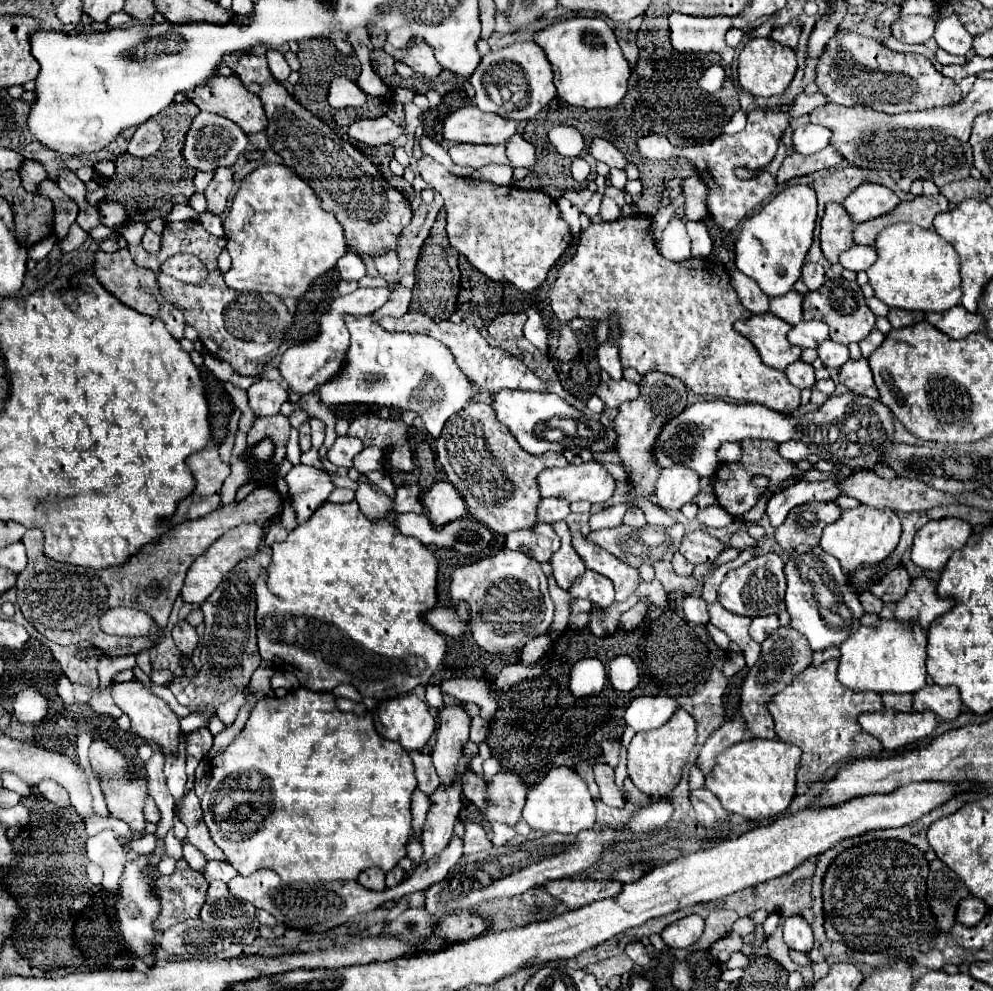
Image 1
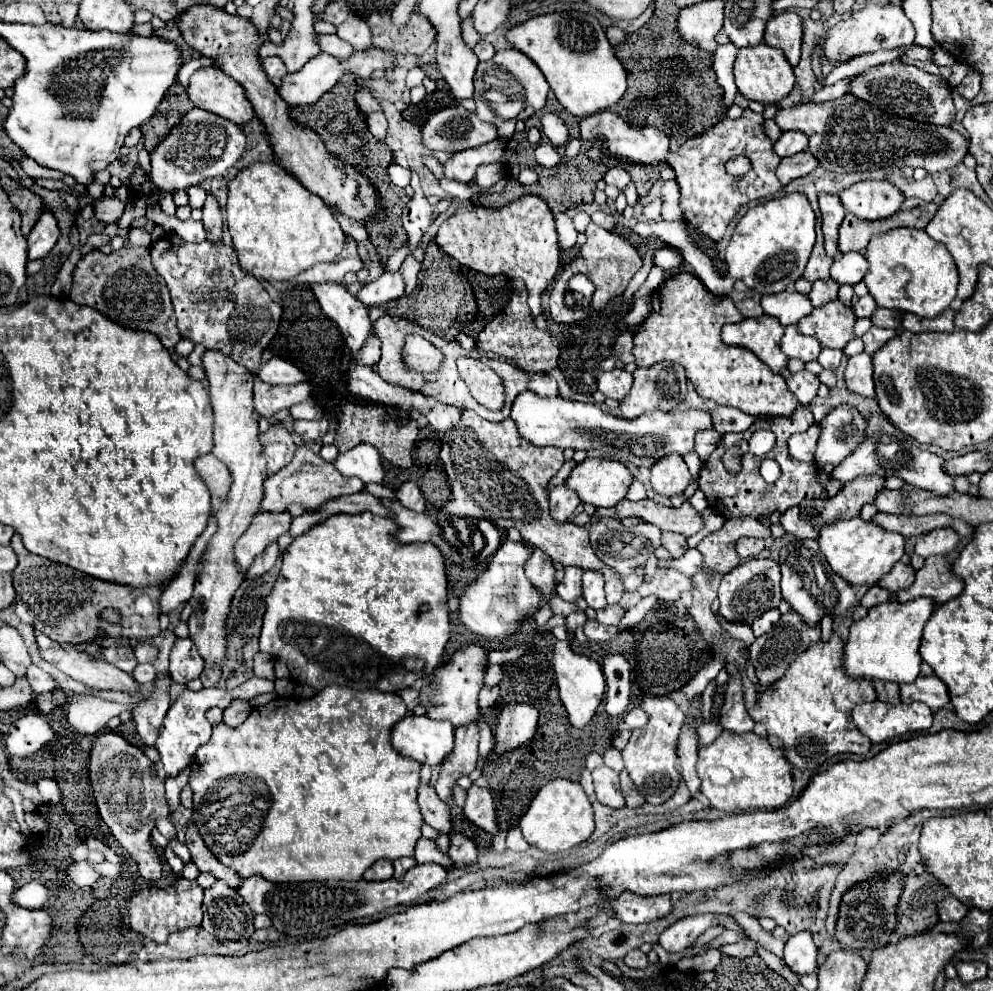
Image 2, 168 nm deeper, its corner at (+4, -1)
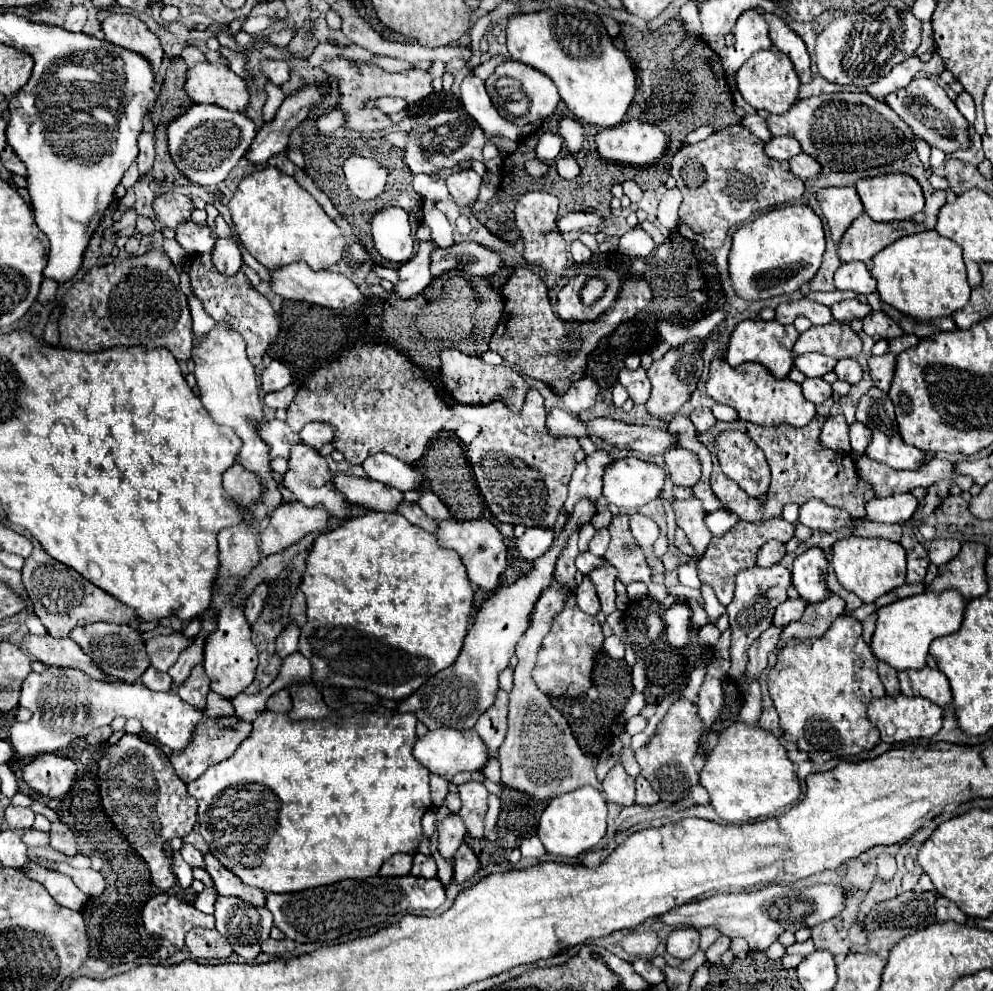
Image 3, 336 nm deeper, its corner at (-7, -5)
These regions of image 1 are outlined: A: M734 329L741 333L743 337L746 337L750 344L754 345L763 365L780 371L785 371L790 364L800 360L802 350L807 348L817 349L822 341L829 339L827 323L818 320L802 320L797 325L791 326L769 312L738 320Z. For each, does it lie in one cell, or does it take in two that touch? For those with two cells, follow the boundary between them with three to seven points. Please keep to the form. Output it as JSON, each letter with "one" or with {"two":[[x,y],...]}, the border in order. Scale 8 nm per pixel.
{"A":{"two":[[791,326],[786,333],[787,340],[792,345],[797,345],[803,349]]}}

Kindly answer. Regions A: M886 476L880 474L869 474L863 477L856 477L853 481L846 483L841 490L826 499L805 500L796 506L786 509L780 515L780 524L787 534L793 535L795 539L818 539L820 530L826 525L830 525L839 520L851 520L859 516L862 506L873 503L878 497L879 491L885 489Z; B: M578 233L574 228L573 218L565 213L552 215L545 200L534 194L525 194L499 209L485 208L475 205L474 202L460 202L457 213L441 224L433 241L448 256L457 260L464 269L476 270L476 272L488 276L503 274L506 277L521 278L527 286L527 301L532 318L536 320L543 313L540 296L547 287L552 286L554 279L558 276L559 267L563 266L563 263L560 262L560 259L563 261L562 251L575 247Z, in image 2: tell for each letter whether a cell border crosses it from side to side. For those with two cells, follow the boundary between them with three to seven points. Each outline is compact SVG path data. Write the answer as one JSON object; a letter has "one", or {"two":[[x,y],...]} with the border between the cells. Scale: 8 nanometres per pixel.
{"A":"one","B":{"two":[[555,215],[554,224],[557,243],[561,251]]}}

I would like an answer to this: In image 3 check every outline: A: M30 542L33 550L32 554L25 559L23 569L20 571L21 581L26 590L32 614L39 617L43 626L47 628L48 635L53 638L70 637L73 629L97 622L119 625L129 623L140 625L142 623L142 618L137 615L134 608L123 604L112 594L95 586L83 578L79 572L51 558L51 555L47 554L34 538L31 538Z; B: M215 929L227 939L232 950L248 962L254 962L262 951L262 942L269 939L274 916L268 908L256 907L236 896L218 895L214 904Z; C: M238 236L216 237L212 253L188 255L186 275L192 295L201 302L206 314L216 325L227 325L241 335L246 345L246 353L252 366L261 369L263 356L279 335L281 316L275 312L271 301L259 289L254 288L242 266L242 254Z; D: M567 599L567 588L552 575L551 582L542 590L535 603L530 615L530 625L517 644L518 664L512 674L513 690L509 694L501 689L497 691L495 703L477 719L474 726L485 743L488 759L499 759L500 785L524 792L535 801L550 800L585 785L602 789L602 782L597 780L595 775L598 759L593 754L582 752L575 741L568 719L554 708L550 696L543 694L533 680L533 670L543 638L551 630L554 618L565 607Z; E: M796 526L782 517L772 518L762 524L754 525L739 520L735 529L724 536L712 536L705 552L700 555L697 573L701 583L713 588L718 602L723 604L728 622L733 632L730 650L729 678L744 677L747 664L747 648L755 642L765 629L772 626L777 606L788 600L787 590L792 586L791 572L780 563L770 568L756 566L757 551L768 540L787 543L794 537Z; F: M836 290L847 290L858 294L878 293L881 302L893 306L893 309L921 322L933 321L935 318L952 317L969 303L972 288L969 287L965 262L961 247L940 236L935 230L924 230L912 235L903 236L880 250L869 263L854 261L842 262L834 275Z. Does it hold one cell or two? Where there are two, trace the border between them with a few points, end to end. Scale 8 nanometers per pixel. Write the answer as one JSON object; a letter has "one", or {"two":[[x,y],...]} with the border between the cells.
{"A":"one","B":"one","C":{"two":[[212,253],[212,263],[222,273],[232,274],[240,269]]},"D":{"two":[[508,694],[507,727],[504,739],[497,750],[498,756]]},"E":{"two":[[755,565],[741,569],[735,575],[733,596],[726,607]]},"F":{"two":[[868,263],[868,269],[875,280],[876,291]]}}

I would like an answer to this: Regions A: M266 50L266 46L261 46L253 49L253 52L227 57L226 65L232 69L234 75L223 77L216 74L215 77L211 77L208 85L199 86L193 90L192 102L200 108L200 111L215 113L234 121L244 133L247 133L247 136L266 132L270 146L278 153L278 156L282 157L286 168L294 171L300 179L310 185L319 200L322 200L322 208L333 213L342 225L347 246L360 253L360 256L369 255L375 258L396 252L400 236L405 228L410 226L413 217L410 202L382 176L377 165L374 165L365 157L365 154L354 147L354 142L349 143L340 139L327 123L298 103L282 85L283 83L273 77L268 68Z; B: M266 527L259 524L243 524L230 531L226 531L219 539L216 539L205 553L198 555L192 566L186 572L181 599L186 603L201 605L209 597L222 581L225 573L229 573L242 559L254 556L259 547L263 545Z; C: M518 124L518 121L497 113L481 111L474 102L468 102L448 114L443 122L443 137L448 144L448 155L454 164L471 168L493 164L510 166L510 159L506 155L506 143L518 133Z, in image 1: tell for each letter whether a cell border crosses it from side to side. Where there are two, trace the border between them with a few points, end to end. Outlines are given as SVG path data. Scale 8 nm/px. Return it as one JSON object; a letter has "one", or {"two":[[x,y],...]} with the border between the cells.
{"A":{"two":[[234,74],[261,101],[268,122],[264,129],[265,131]]},"B":"one","C":{"two":[[448,144],[477,143],[505,144]]}}

